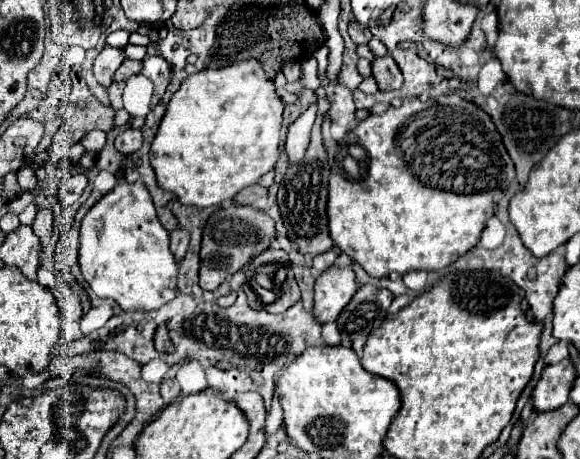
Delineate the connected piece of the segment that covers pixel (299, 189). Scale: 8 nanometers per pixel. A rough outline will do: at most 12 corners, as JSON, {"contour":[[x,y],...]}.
{"contour":[[327,97],[277,203],[303,255],[333,247],[325,213],[329,161],[321,139]]}

